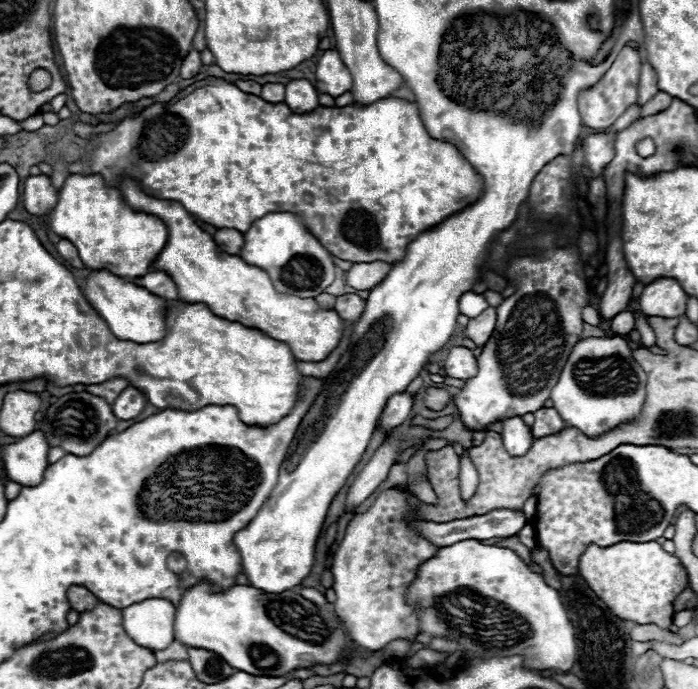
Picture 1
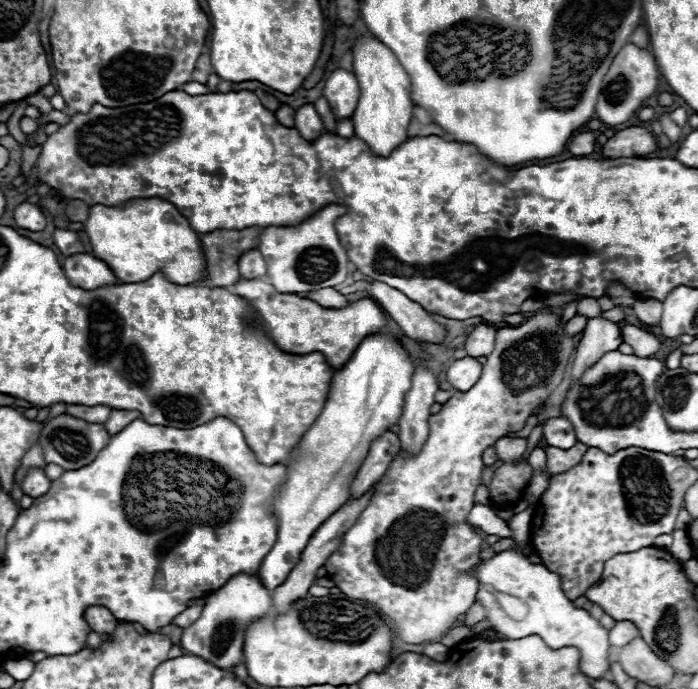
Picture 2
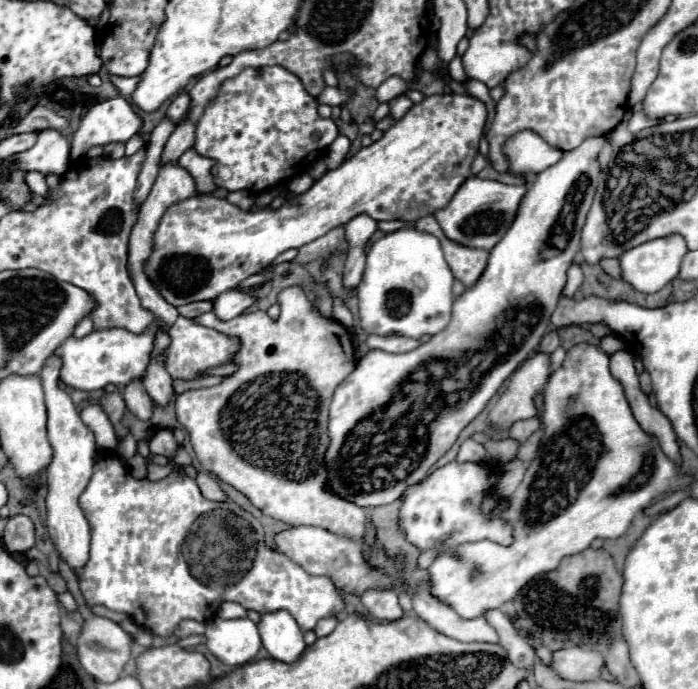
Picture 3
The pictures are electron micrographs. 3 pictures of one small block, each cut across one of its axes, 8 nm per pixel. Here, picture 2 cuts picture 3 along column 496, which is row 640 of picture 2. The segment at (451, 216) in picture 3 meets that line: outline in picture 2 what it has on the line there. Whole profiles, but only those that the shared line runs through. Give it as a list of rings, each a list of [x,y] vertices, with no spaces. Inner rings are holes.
[[[238,574],[208,596],[208,604],[202,610],[200,618],[192,626],[184,628],[180,644],[188,654],[202,658],[216,668],[230,670],[242,662],[242,640],[246,624],[264,616],[270,610],[270,606],[272,596],[268,588],[264,588],[264,584],[258,580],[258,576]]]

